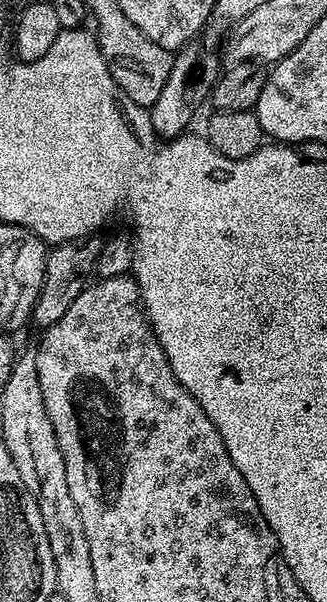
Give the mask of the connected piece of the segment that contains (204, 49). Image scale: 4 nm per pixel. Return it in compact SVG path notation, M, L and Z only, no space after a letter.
M193 40L178 51L172 59L169 78L154 104L149 108L151 123L161 138L176 138L184 133L199 106L210 97L211 87L221 73L221 65L213 49Z

